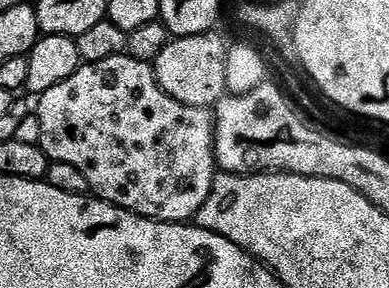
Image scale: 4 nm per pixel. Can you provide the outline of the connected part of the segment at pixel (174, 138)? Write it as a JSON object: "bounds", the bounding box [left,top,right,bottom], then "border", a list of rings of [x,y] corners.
{"bounds":[34,56,218,224],"border":[[[115,56],[106,58],[106,62],[94,62],[93,64],[81,63],[80,68],[66,82],[58,82],[51,90],[46,90],[46,94],[38,97],[37,108],[34,108],[34,114],[42,122],[42,138],[39,146],[46,153],[49,161],[66,162],[66,166],[78,166],[86,178],[91,195],[98,200],[105,200],[107,204],[118,206],[127,212],[138,214],[142,218],[151,220],[161,220],[167,224],[186,224],[195,221],[198,210],[210,198],[210,190],[214,178],[218,175],[218,165],[216,162],[216,118],[212,108],[199,108],[198,106],[186,106],[170,94],[162,90],[162,86],[156,77],[156,69],[146,62],[138,62],[138,58],[129,56]]]}

